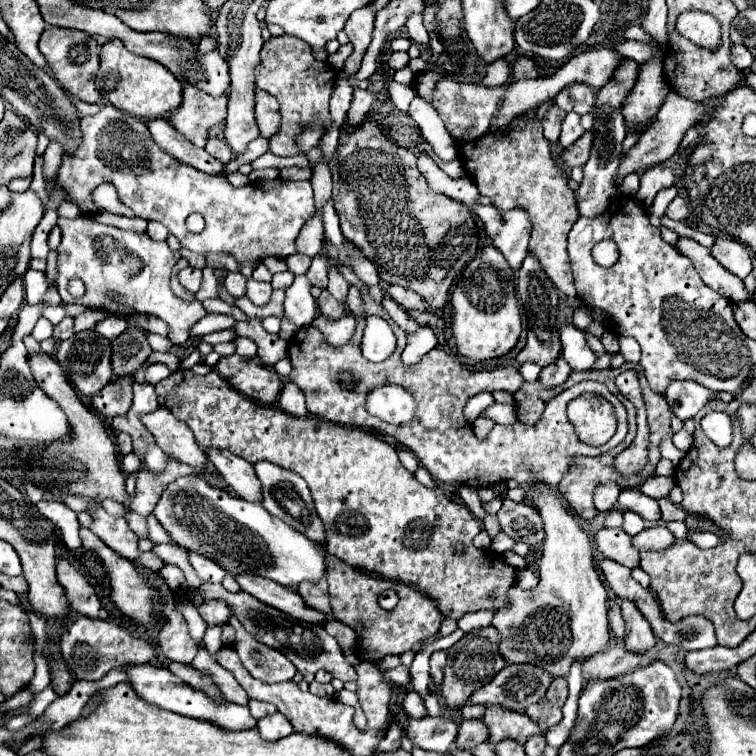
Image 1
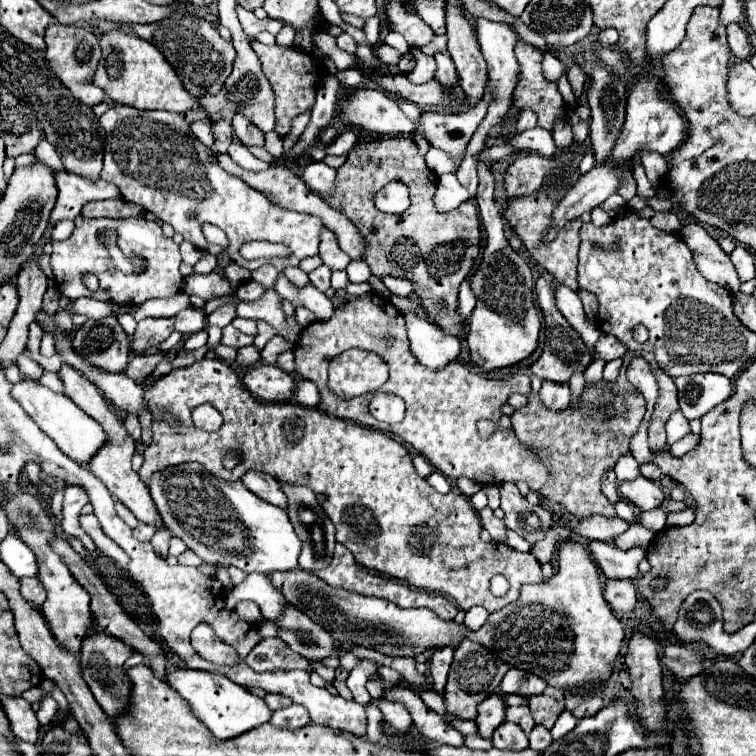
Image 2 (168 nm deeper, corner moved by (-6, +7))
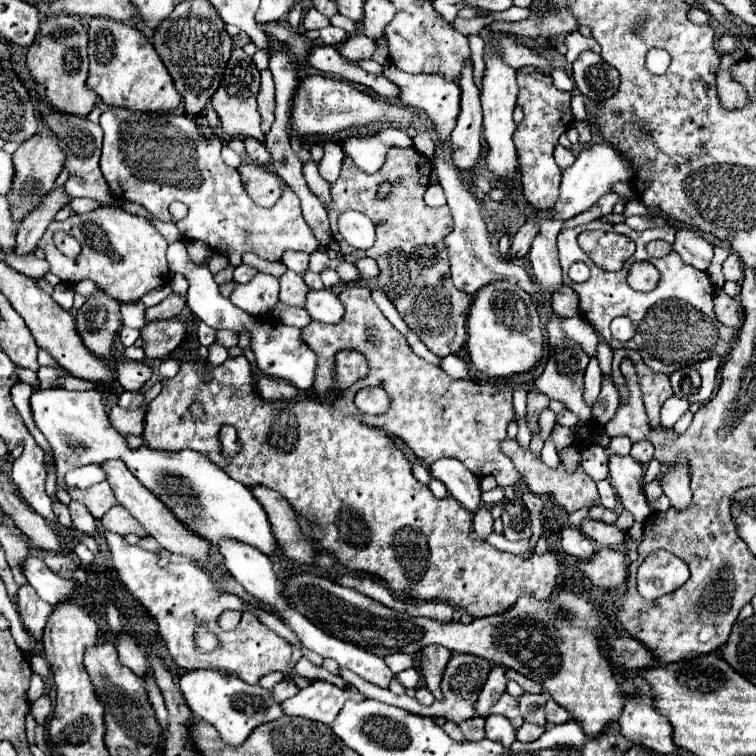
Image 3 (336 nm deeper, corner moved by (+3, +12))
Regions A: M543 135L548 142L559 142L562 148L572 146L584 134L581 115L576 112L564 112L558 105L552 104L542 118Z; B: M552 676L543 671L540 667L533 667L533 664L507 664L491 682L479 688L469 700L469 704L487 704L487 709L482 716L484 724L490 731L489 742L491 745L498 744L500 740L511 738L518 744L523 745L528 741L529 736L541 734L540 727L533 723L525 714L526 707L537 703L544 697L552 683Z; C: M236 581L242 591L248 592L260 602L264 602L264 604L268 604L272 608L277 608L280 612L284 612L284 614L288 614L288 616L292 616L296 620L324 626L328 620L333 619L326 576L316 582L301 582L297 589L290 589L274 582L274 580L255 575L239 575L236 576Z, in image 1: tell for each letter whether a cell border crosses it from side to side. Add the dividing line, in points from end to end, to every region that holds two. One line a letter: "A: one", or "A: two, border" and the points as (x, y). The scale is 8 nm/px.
A: two, border (567, 112), (560, 124), (558, 141)
B: two, border (487, 706), (496, 704), (524, 713)
C: two, border (297, 589), (296, 591), (303, 599), (329, 619)

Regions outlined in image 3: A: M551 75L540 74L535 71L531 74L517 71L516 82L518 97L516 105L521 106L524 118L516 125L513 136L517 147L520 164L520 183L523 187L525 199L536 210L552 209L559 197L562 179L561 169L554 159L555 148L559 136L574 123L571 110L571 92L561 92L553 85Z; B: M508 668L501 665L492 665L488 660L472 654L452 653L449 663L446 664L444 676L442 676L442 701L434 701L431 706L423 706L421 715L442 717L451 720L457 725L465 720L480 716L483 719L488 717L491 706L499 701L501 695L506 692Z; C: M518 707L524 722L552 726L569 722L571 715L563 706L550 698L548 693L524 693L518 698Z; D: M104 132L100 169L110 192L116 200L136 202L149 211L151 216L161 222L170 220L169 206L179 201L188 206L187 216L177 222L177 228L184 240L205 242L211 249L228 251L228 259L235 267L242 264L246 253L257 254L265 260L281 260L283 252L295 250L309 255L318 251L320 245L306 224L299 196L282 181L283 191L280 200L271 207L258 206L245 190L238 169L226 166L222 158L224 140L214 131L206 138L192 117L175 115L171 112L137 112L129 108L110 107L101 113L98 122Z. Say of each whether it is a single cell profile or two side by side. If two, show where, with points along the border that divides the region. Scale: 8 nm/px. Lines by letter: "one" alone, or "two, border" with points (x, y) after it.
A: one
B: two, border (492, 665), (474, 703), (474, 709), (478, 715)
C: two, border (549, 697), (544, 703), (543, 710), (547, 725)
D: one

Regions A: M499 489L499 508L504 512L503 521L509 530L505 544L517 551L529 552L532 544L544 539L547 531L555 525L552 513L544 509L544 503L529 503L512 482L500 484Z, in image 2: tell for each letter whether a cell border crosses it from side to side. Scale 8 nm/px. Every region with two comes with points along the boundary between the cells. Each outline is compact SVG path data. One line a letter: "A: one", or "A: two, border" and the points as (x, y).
A: two, border (509, 530), (517, 532), (531, 544)

